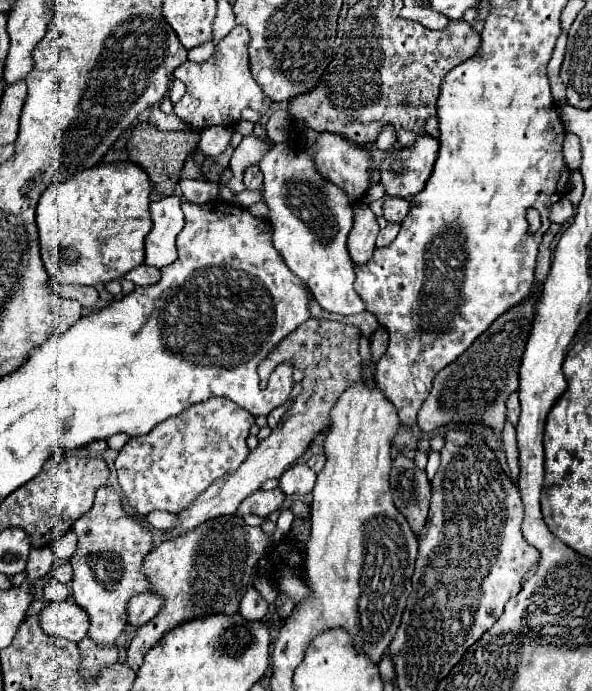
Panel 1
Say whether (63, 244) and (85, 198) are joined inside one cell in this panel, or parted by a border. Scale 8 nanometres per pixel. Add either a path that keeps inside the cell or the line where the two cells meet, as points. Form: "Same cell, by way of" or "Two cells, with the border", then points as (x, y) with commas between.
Same cell, by way of (65, 242)

